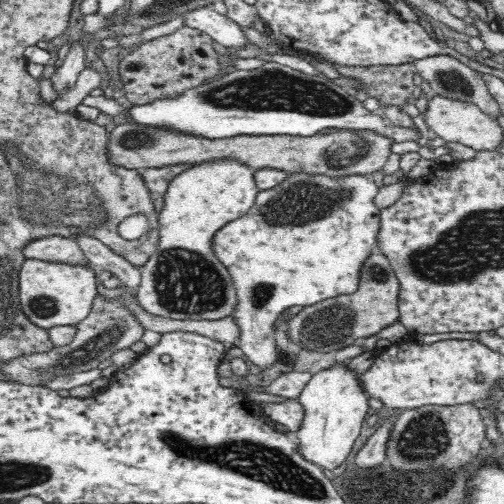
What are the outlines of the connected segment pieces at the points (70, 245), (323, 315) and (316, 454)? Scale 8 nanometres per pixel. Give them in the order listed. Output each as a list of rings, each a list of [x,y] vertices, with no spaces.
[[[59,234],[40,236],[40,238],[30,240],[23,248],[23,255],[26,259],[39,258],[50,262],[69,262],[70,264],[80,264],[87,260],[73,237]]]
[[[375,251],[362,267],[358,291],[304,307],[289,321],[289,337],[301,346],[302,350],[318,352],[338,351],[358,343],[377,334],[382,328],[399,322],[400,290],[399,280],[389,260],[384,254]]]
[[[336,362],[330,368],[322,368],[312,374],[297,400],[305,408],[302,426],[294,435],[300,452],[306,460],[319,467],[334,470],[350,454],[360,428],[368,416],[369,394],[361,385],[358,374],[344,362]]]

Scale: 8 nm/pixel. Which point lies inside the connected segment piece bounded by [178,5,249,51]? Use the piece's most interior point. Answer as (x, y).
(223, 30)

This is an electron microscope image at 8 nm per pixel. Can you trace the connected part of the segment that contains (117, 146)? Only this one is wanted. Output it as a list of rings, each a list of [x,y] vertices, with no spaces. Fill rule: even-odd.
[[[134,123],[117,125],[108,135],[107,158],[113,167],[130,170],[160,168],[176,164],[198,165],[220,159],[236,160],[256,168],[278,168],[287,172],[309,172],[328,176],[344,174],[372,174],[384,168],[395,143],[389,136],[373,130],[325,129],[312,136],[292,135],[240,135],[229,139],[203,139],[166,131],[140,127]]]

